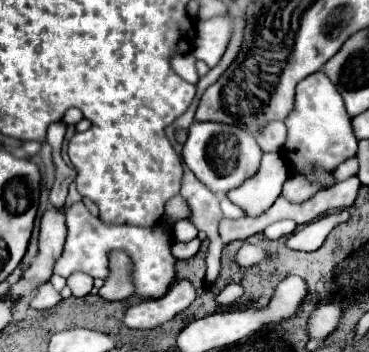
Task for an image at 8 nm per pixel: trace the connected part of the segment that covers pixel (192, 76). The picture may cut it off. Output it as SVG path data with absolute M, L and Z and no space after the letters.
M192 54L186 56L176 56L172 60L172 68L190 84L198 84L198 72L196 72L196 58Z

